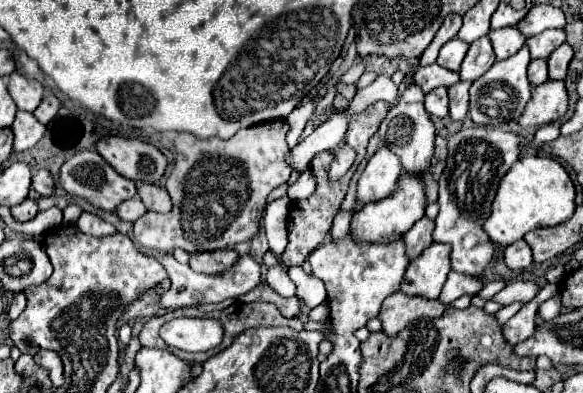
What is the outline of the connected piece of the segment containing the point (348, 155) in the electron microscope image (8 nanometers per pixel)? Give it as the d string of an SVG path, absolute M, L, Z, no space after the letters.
M344 144L344 146L334 154L334 160L332 160L330 168L328 168L328 178L330 178L330 180L342 178L342 176L350 170L350 166L352 166L352 162L354 162L354 156L356 156L356 152L354 152L348 144Z

